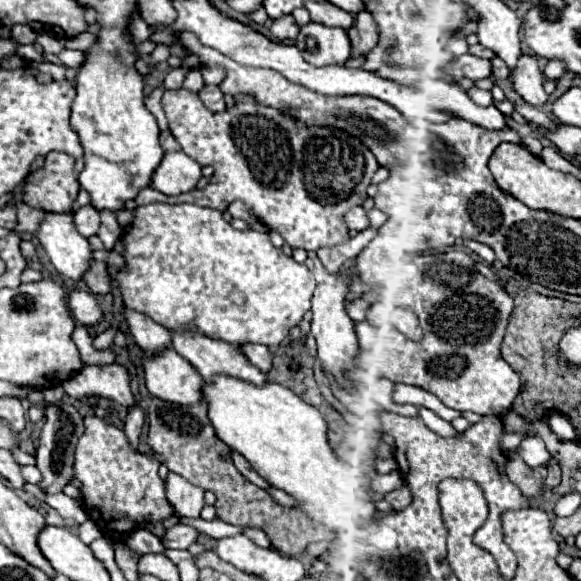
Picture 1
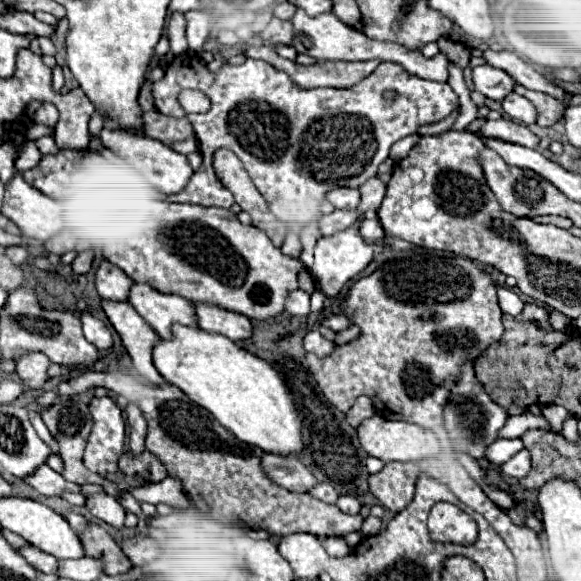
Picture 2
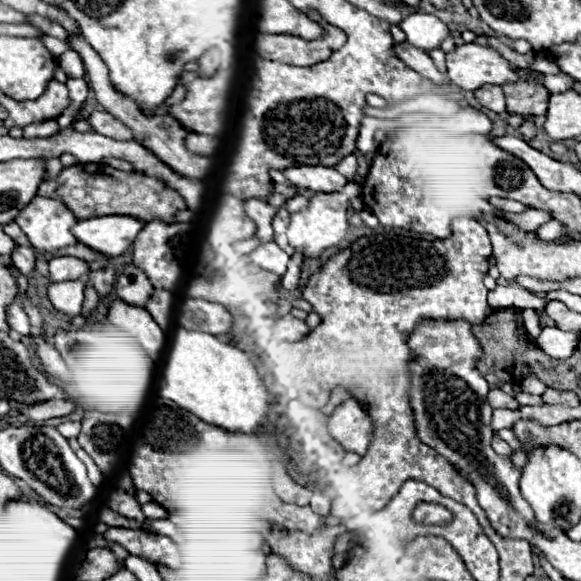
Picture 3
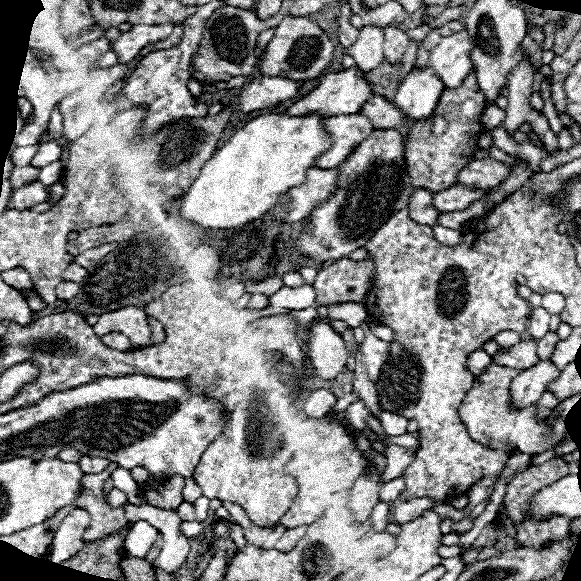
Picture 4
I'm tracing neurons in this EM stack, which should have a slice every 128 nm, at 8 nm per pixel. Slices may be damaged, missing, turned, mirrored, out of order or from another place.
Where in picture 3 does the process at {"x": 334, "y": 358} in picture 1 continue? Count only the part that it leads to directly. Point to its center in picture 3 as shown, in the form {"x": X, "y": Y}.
{"x": 324, "y": 225}

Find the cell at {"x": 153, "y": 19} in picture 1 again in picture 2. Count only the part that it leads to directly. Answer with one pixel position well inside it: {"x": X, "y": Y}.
{"x": 177, "y": 26}

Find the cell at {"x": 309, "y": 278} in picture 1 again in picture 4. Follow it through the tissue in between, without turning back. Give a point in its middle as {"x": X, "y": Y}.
{"x": 372, "y": 182}

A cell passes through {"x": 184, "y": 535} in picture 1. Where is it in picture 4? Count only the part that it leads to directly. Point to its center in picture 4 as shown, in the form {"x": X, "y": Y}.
{"x": 75, "y": 19}

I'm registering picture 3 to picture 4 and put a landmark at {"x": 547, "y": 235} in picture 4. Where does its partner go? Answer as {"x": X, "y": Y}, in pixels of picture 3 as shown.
{"x": 199, "y": 77}

